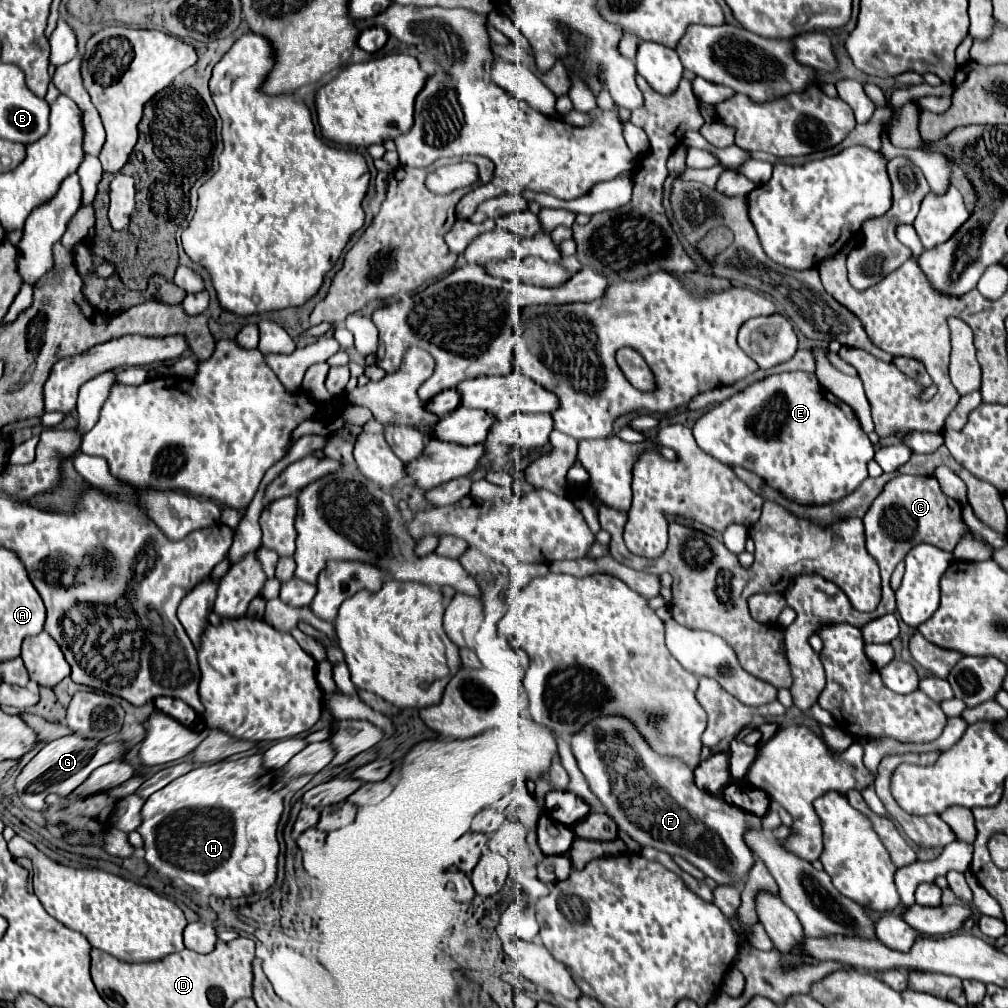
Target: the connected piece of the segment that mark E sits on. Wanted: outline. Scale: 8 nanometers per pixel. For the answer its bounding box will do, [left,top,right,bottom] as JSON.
[692,371,874,505]

